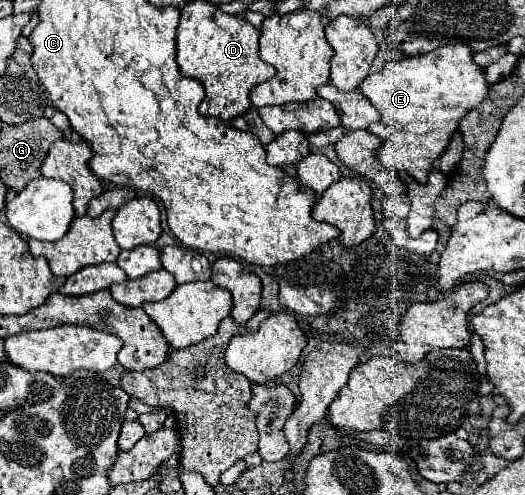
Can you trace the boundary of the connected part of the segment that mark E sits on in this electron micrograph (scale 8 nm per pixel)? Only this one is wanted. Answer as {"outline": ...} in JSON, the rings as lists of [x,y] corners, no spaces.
{"outline":[[[455,44],[437,48],[425,56],[387,62],[383,70],[369,74],[359,88],[381,114],[381,120],[367,128],[383,140],[375,158],[385,168],[407,172],[419,184],[427,184],[427,176],[433,170],[431,164],[447,148],[459,120],[487,96],[489,84],[483,68],[473,62],[471,50],[465,44]]]}

